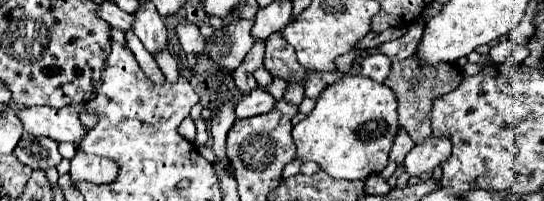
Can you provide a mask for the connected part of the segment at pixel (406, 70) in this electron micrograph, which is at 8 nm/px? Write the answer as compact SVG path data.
M407 58L401 62L395 62L391 66L389 78L385 78L385 84L395 92L397 96L397 114L399 114L399 124L409 132L409 136L413 138L413 142L423 142L429 134L431 134L431 124L429 124L429 110L433 106L433 100L437 96L445 96L447 92L453 92L453 88L457 88L463 80L463 74L459 70L457 64L437 64L437 66L429 66L423 68L417 64L417 60Z

